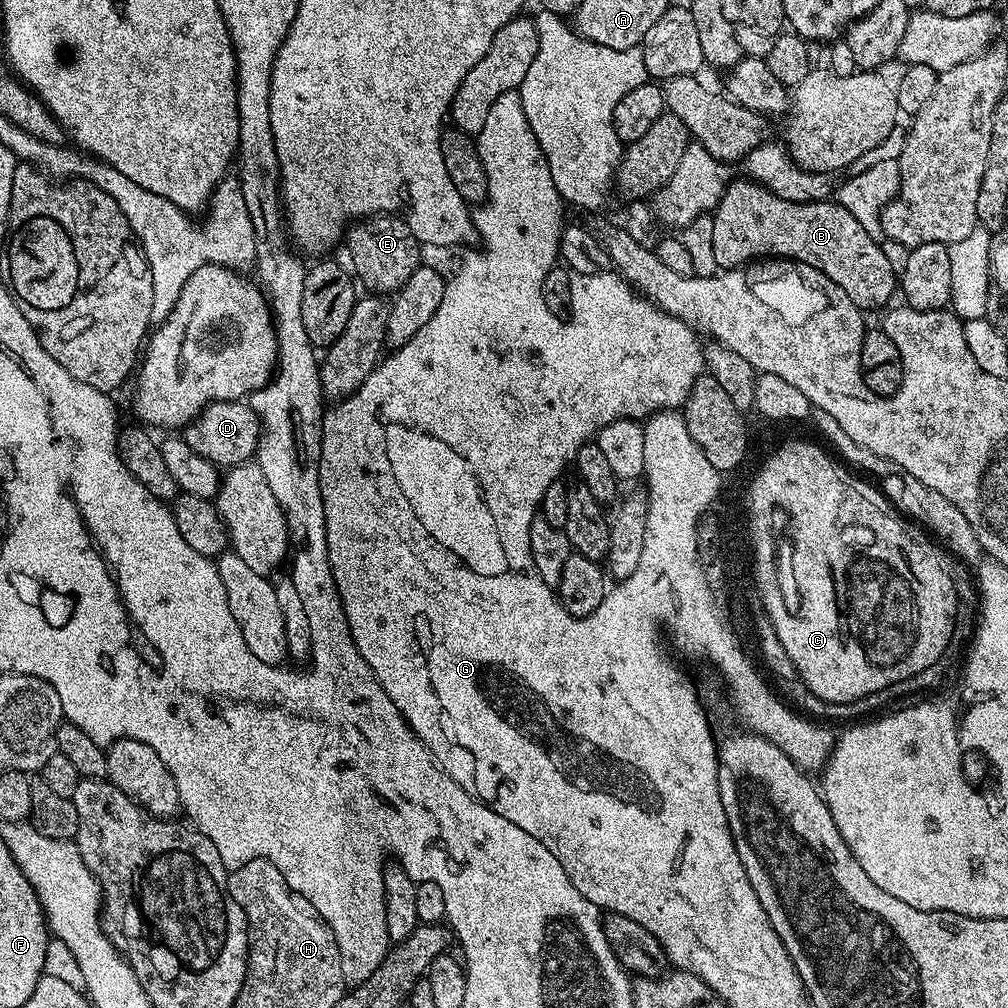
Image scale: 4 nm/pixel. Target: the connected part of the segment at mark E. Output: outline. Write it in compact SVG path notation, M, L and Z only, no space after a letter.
M381 214L379 216L365 216L357 220L347 229L346 247L350 250L350 258L354 258L351 271L361 285L365 284L367 291L372 294L395 294L414 274L414 270L421 267L420 251L422 245L410 226L395 214Z

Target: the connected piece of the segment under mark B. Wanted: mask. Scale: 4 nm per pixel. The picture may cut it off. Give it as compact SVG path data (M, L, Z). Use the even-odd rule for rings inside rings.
M733 179L711 213L714 222L714 262L717 269L739 268L757 258L797 260L822 270L830 282L842 286L861 308L883 309L898 288L898 272L880 249L880 240L866 234L858 218L831 199L809 204L778 198L755 180Z

